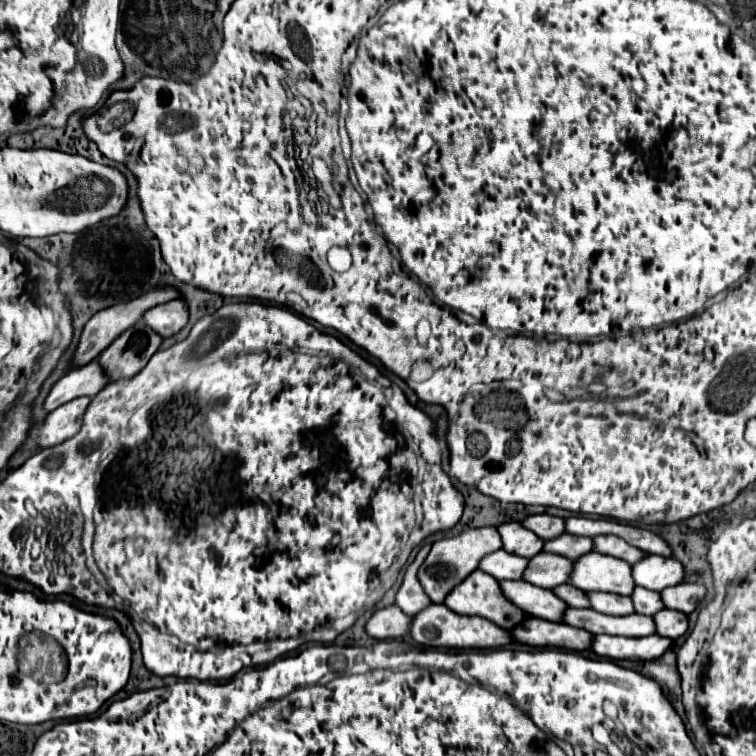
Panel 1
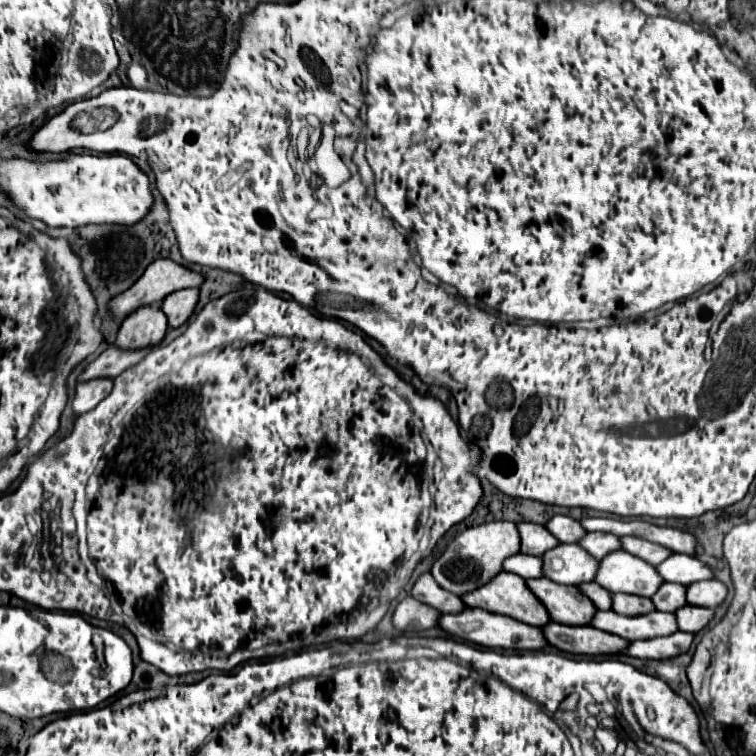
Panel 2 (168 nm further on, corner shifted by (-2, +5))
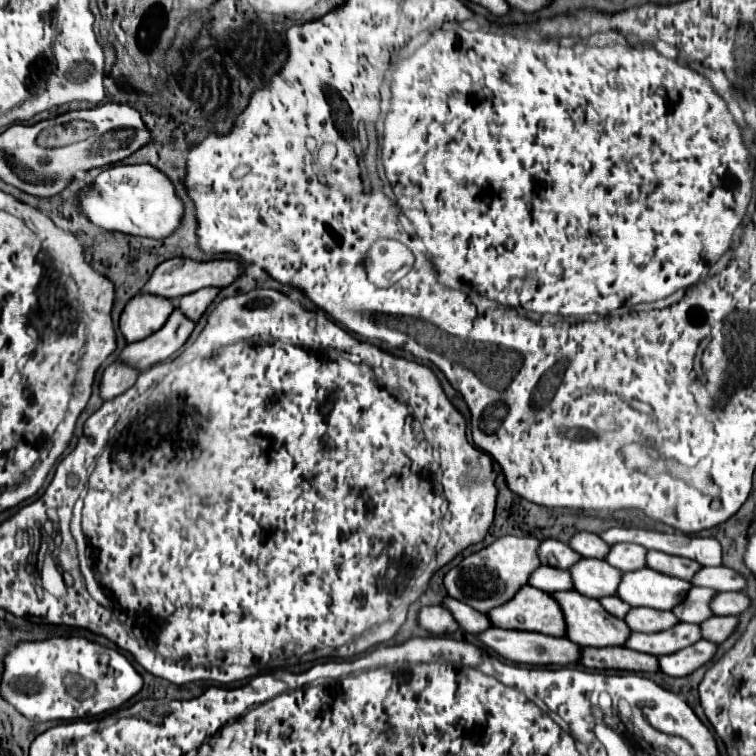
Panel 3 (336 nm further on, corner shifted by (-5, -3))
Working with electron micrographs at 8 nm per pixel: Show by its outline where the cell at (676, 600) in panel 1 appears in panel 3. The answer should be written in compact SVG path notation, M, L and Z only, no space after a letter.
M716 593L710 601L710 611L714 615L740 615L750 605L744 593Z

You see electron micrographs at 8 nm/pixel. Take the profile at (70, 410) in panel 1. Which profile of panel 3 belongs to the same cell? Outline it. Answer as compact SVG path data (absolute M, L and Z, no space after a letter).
M112 363L104 369L100 379L100 399L110 401L118 395L122 395L126 389L130 389L138 379L136 371L130 371L130 367L118 367L118 363Z

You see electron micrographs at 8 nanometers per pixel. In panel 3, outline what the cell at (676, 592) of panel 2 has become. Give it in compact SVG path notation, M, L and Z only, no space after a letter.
M692 587L684 601L678 603L672 613L678 617L678 621L684 621L684 623L702 623L704 619L712 617L710 613L710 599L714 597L716 593L712 589L704 589L704 587Z

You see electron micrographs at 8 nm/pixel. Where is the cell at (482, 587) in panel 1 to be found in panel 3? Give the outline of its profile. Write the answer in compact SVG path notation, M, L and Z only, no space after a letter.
M524 585L510 601L490 609L486 615L492 625L502 629L536 631L552 637L562 637L566 633L558 603L554 603L548 593L530 585Z

